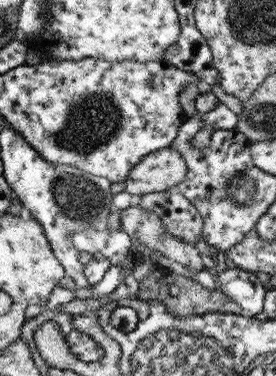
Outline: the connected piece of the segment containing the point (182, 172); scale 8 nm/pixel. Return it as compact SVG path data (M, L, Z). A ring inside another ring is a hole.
M169 147L145 156L131 171L131 177L125 181L125 191L131 195L145 196L158 192L165 192L176 188L188 176L188 166L185 158L177 150Z

